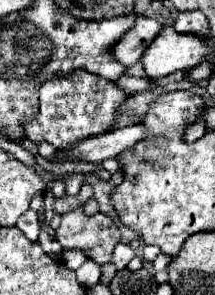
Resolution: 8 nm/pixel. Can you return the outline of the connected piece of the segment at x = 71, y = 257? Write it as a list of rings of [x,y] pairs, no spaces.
[[[65,250],[61,254],[61,262],[65,266],[69,266],[69,270],[77,270],[85,260],[87,260],[87,256],[83,252],[79,252],[79,250]]]

